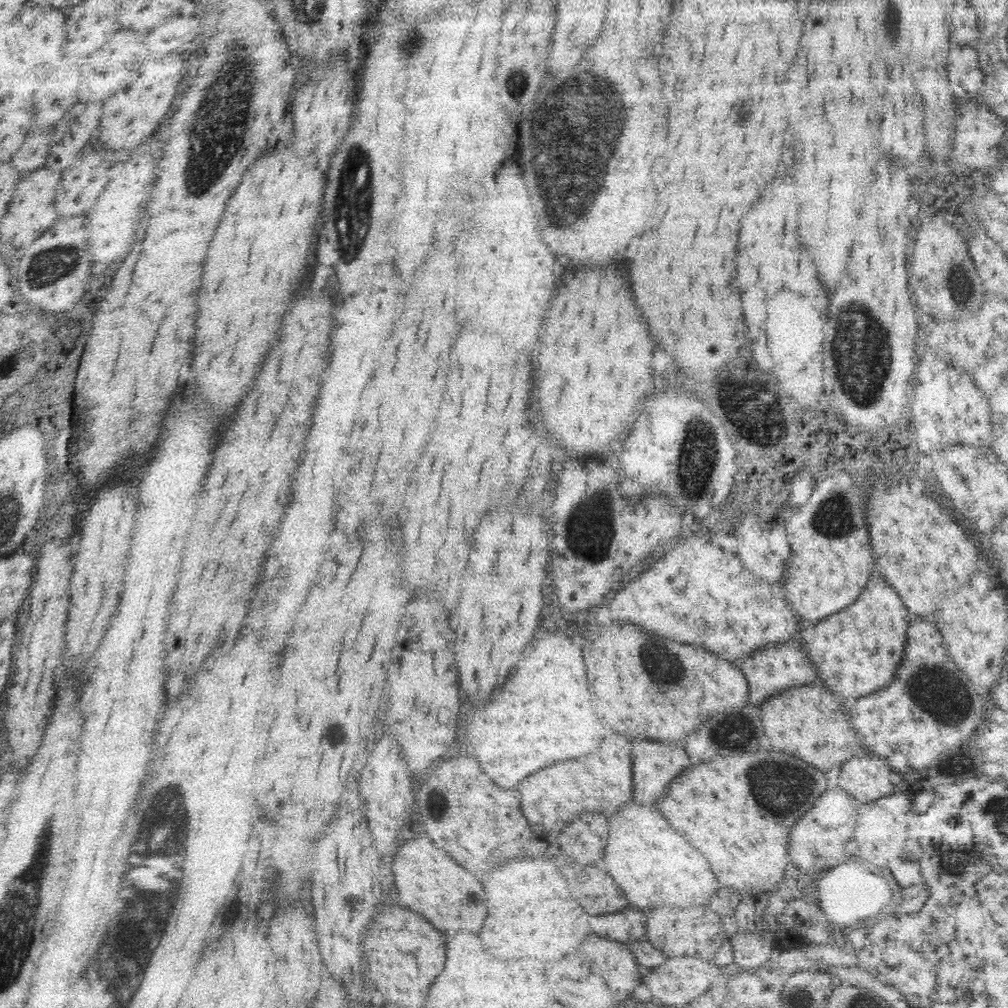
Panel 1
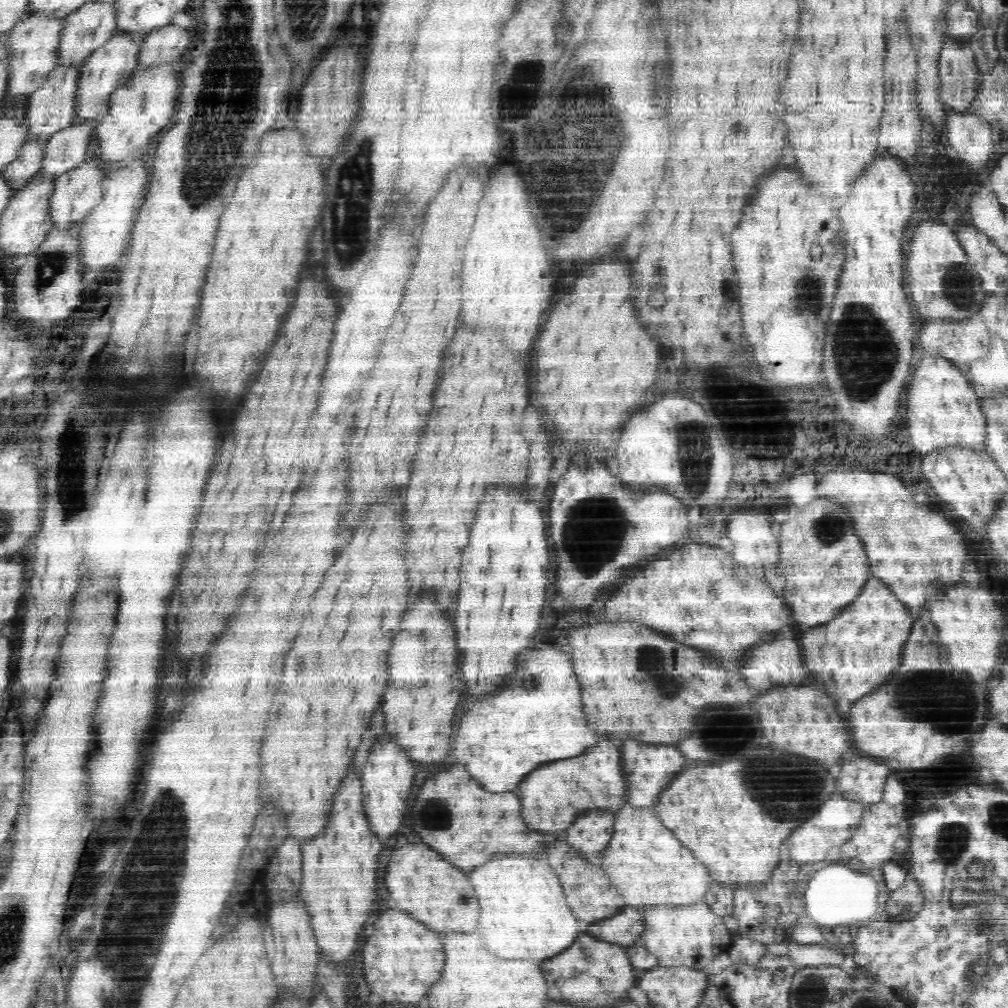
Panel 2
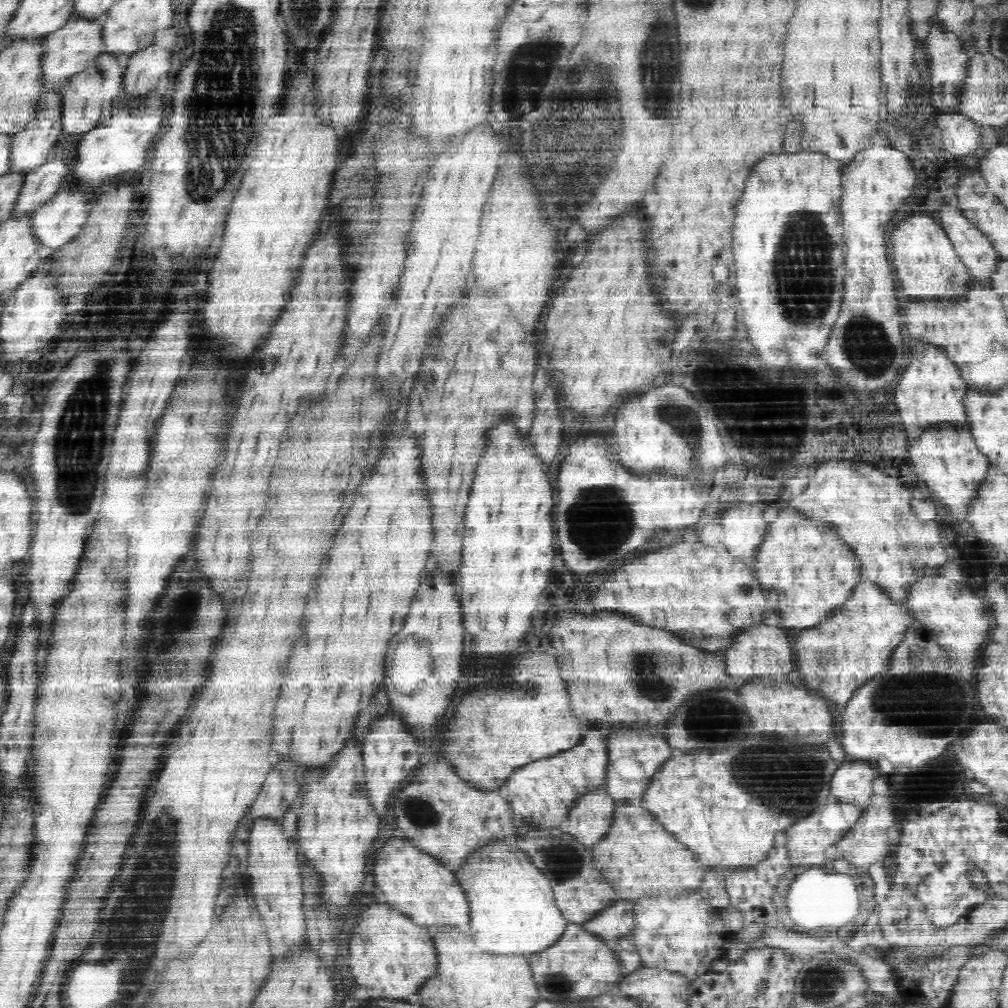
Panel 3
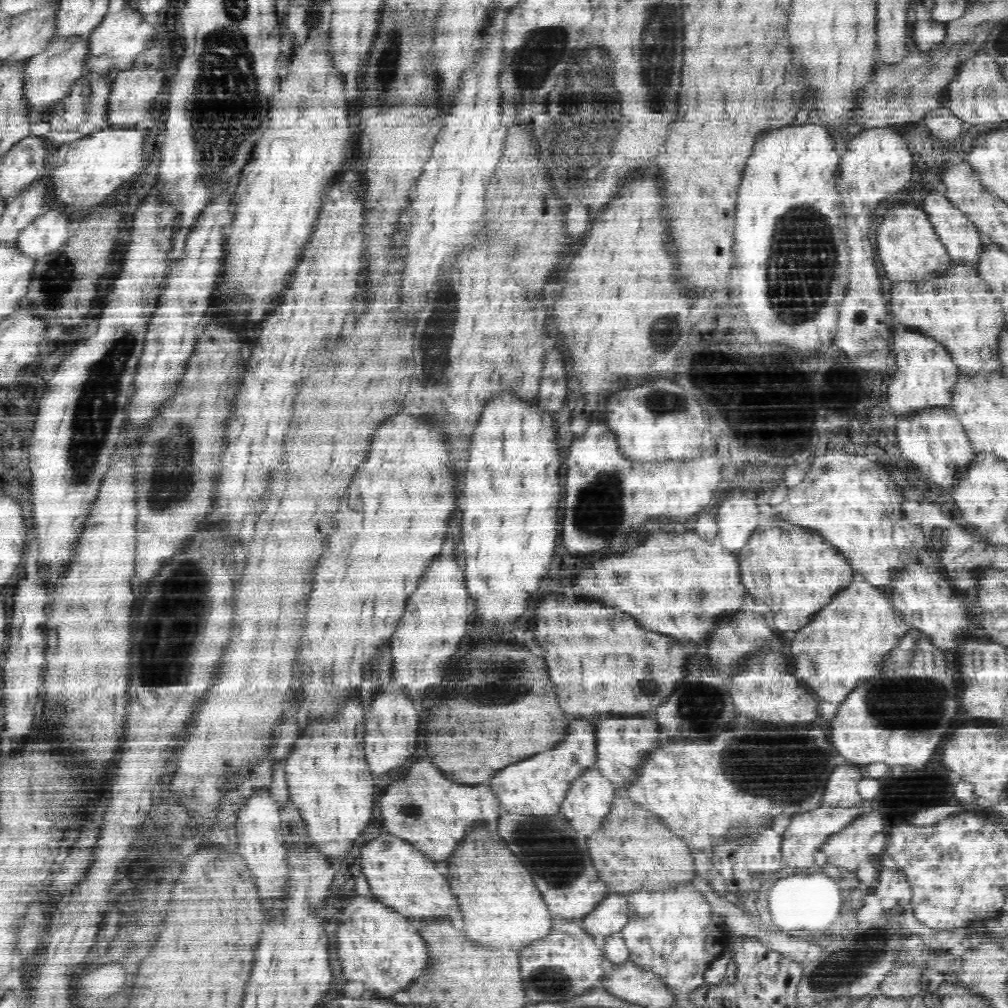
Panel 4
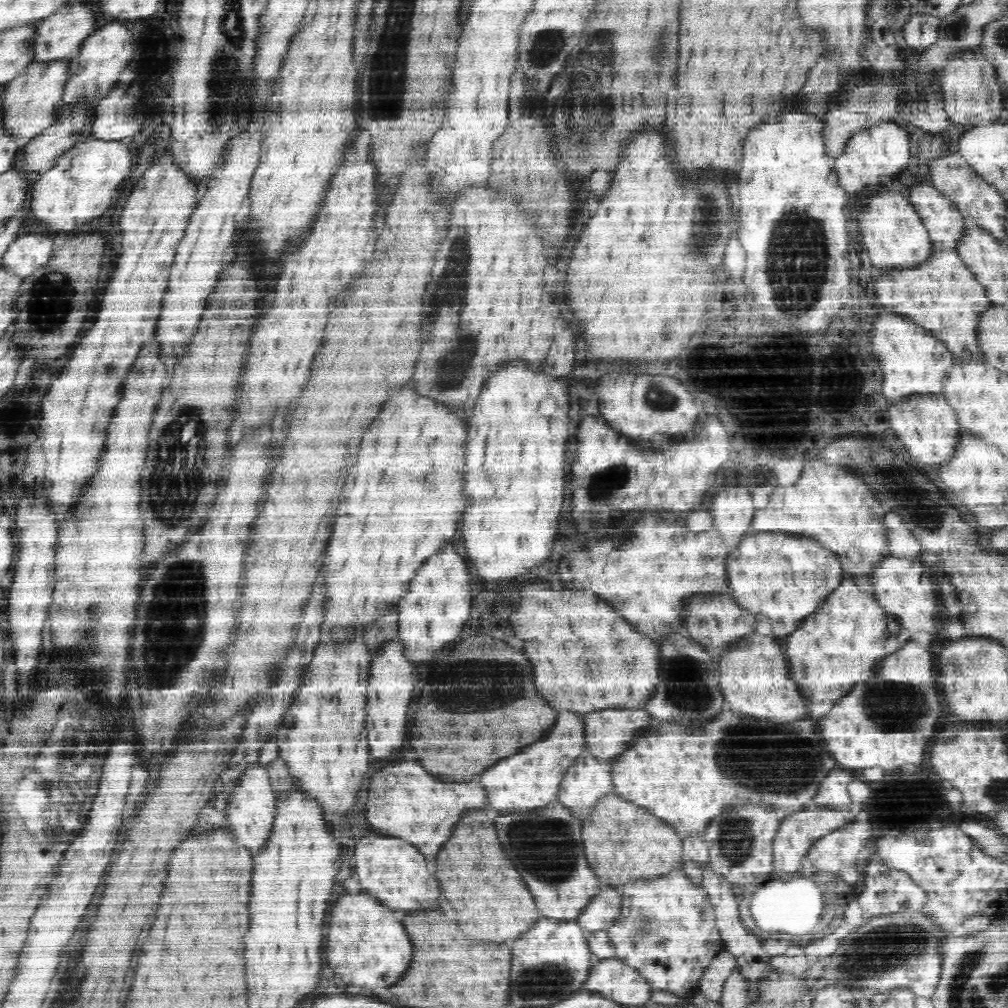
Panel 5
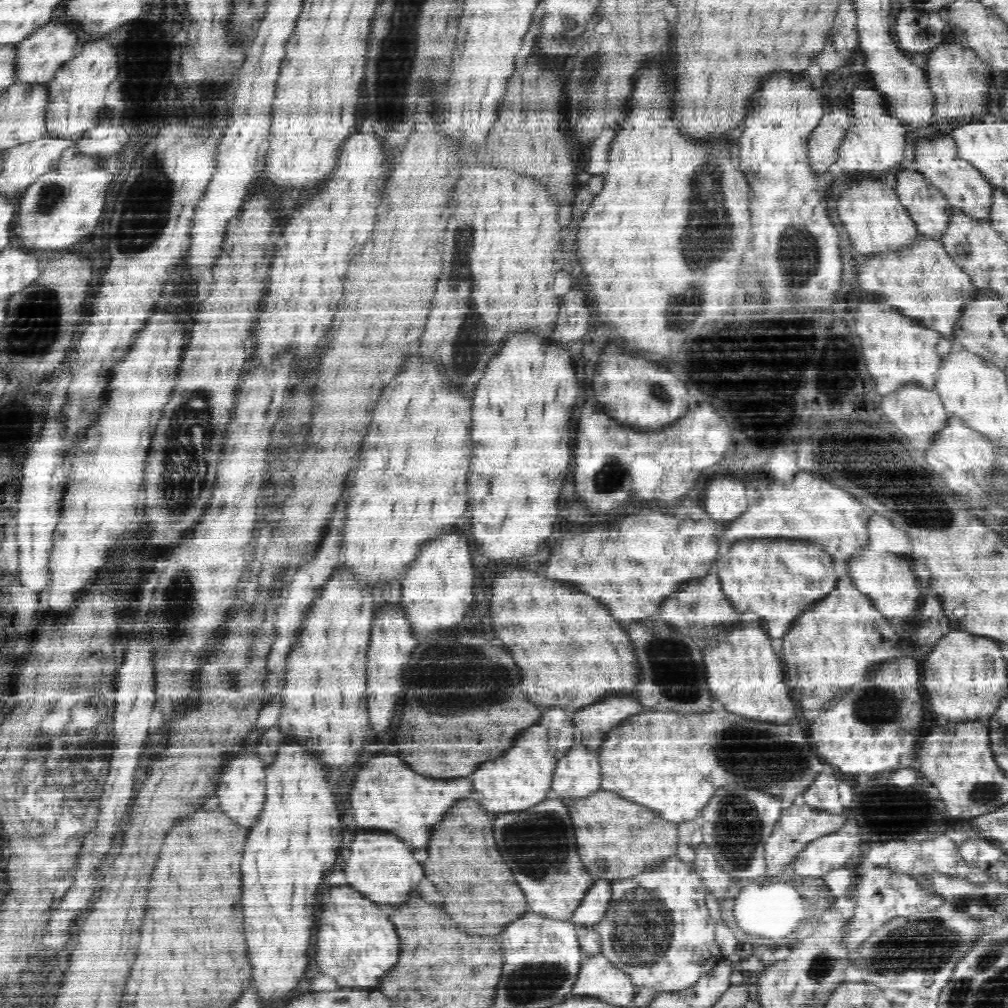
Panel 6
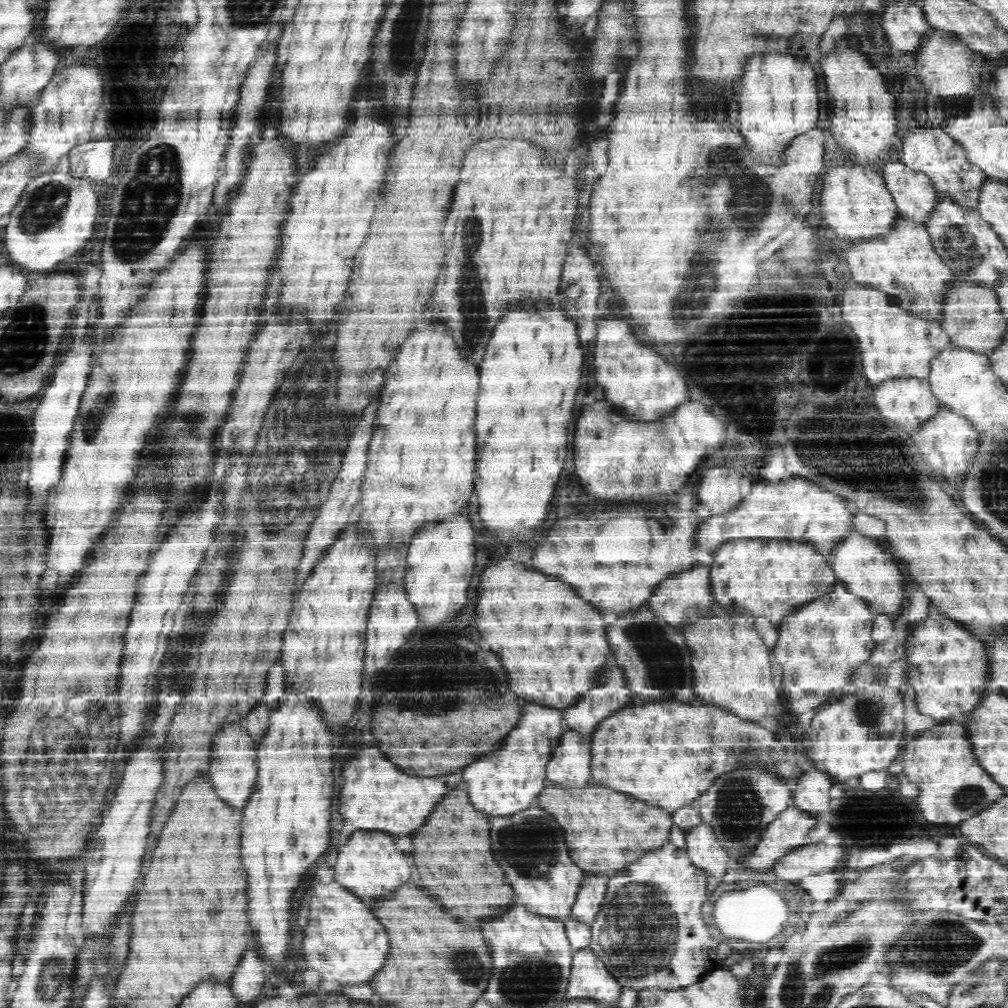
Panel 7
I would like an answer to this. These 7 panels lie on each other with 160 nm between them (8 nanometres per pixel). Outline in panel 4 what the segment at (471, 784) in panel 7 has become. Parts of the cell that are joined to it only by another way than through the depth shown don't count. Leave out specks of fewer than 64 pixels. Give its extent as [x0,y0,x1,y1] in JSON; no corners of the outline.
[492,720,597,816]

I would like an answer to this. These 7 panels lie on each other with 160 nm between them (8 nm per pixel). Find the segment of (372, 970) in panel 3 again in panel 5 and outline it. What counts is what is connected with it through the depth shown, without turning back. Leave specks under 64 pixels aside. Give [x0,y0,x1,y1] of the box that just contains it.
[328,894,414,988]

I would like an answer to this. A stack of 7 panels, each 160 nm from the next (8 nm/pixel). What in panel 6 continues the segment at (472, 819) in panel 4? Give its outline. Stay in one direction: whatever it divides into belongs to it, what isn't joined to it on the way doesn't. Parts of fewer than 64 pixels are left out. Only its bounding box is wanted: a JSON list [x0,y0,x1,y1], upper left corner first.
[352,754,474,848]

